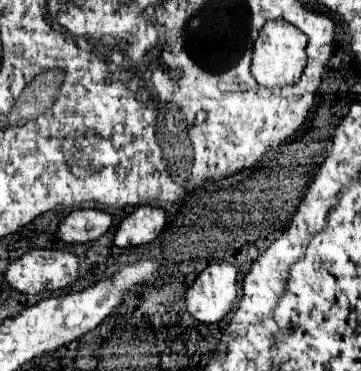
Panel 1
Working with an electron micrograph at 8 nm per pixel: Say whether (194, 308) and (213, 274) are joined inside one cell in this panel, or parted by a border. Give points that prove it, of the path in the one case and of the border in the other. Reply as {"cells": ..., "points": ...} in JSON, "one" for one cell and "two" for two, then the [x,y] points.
{"cells":"one","points":[[195,302],[218,307]]}

